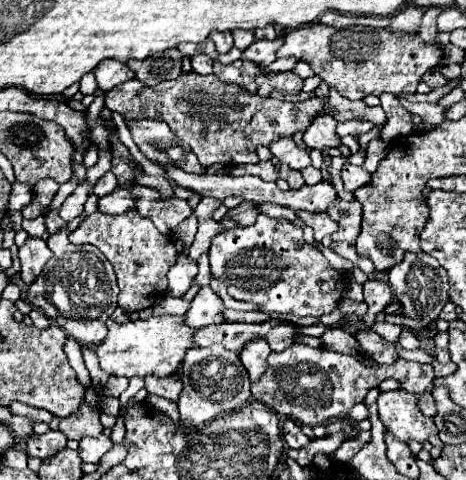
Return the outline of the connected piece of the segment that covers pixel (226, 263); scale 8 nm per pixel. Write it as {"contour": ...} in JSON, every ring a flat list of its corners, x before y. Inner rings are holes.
{"contour":[[259,214,251,226,219,232,211,242,209,262,213,278,223,282,235,300,249,302,261,312,319,318,333,312,345,292,345,276,303,240,303,228,267,214]]}

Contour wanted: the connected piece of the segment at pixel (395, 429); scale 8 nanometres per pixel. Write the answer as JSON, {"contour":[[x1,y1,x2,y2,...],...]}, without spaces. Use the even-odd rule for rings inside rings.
{"contour":[[405,390,383,392,377,398,379,418,385,424,387,434,397,434,397,438,405,444,411,440,425,442,429,436,437,436,437,426,433,418,423,416,417,408,417,396]]}

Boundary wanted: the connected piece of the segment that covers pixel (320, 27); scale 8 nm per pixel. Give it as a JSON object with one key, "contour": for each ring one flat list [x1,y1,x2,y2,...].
{"contour":[[309,24,289,30,283,36,283,46,277,50,277,56,295,56,305,60,319,78,327,80,341,96,349,100,365,98,367,94,379,96,381,92,411,94,417,90,421,76,443,62,441,46,429,46,419,36,405,36,383,28,365,26,337,30,325,24]]}

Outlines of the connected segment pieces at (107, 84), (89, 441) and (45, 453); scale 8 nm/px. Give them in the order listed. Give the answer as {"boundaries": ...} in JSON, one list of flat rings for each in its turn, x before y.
{"boundaries":[[[107,58,107,60,99,62,99,66,93,72,95,72,97,84,103,92,109,92,111,88,135,78,135,74,129,70,127,64,119,62,119,60,113,60,113,58]],[[85,436,83,440,79,440,79,454,83,462,99,462,111,448,113,440,109,436,99,436,99,438]],[[49,430,41,436,33,436,27,442,27,454,41,458,41,460,47,460,47,458,53,458,55,454,59,454,65,446,67,446,67,438,59,430,57,432]]]}

